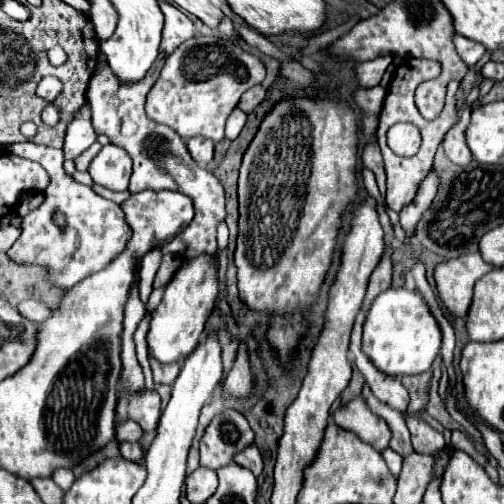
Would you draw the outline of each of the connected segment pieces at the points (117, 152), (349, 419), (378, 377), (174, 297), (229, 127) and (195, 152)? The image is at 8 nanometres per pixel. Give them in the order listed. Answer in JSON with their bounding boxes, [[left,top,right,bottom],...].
[[89,143,133,191],[333,397,391,451],[351,311,409,413],[147,253,221,363],[225,109,247,141],[187,137,213,165]]

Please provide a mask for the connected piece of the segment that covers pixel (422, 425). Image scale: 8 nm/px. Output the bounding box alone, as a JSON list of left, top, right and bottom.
[406,416,445,455]

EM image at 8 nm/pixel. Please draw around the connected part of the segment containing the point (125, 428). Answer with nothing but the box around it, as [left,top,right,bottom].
[117,421,143,441]

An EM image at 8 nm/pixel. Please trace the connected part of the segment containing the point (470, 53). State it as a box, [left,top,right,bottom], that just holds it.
[453,33,485,67]

